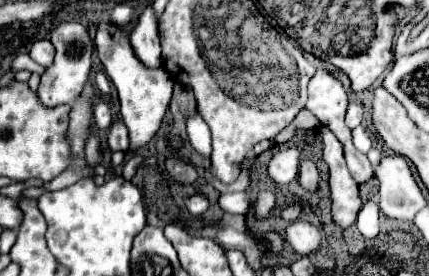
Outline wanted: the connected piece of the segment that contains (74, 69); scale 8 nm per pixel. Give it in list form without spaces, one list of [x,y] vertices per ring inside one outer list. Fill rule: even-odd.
[[[69,21],[69,23],[61,23],[53,33],[51,33],[51,41],[57,49],[57,55],[55,55],[55,61],[51,67],[45,69],[45,73],[41,75],[41,83],[39,83],[39,89],[35,91],[39,101],[47,107],[59,107],[59,105],[67,105],[67,103],[73,103],[87,77],[89,77],[89,71],[91,71],[91,53],[93,53],[93,43],[91,43],[91,37],[87,33],[87,29],[77,23],[77,21]]]

